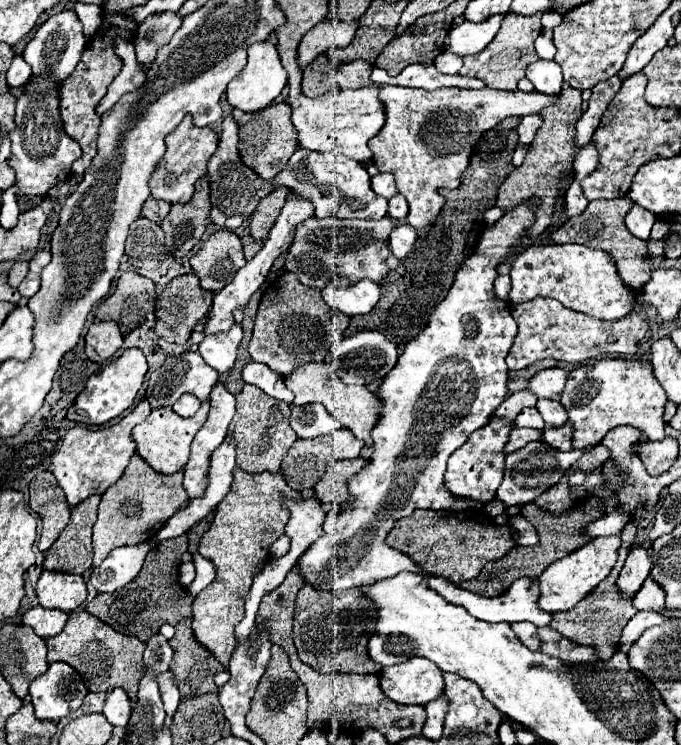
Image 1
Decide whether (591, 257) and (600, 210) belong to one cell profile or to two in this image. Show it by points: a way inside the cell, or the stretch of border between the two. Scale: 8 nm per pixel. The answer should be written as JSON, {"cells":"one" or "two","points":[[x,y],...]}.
{"cells":"two","points":[[552,243],[582,244],[583,246],[600,248],[605,250],[605,252],[611,253],[623,280],[631,288],[639,290]]}

